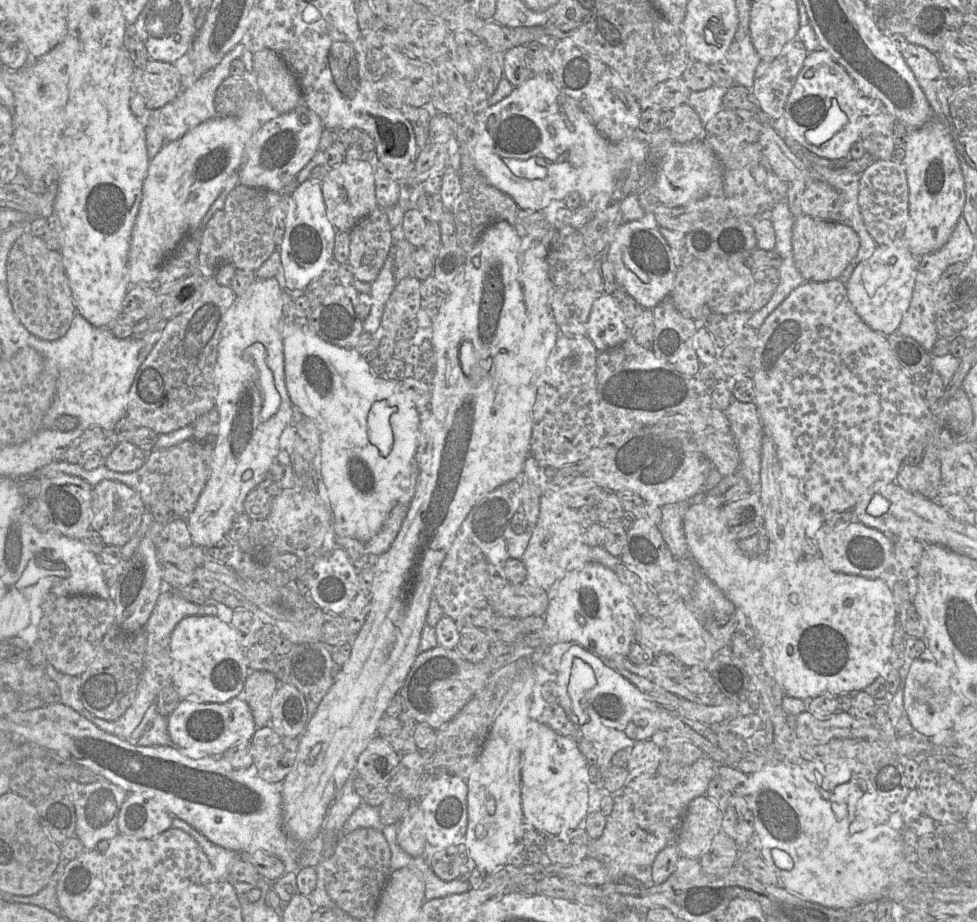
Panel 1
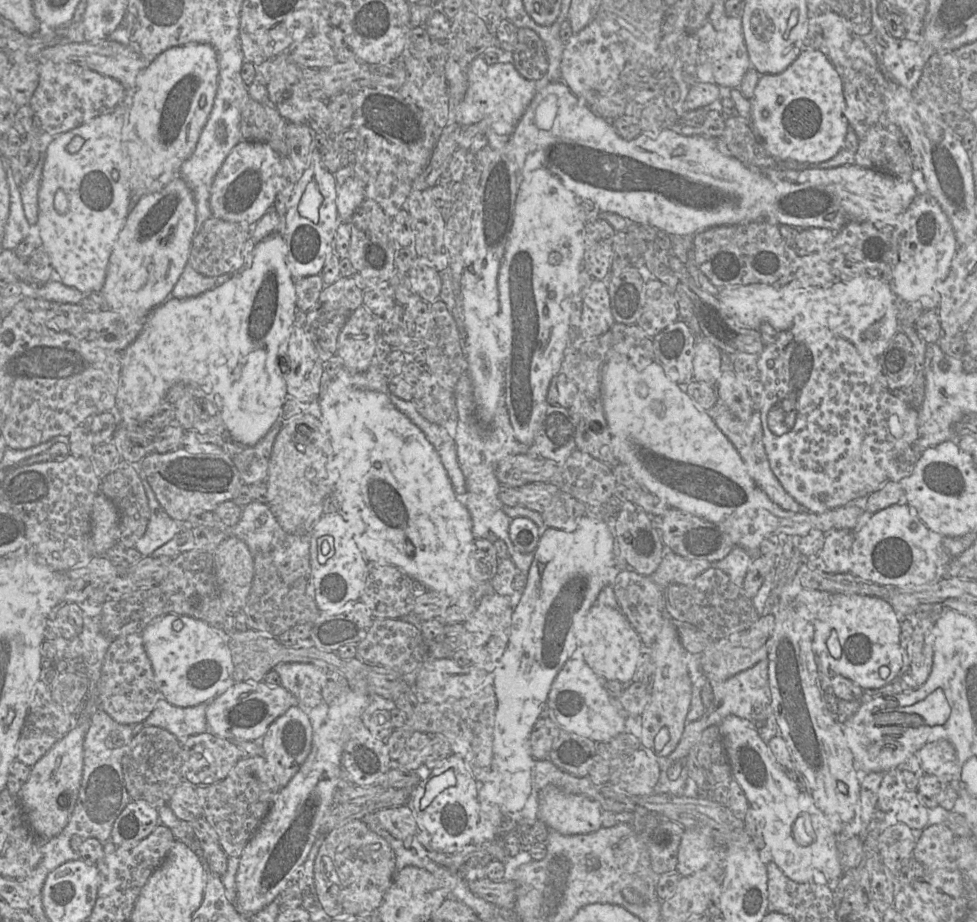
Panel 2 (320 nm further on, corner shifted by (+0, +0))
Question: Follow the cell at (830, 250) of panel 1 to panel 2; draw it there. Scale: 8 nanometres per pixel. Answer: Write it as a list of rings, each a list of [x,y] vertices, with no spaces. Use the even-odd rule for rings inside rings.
[[[918,193],[893,227],[889,264],[892,289],[898,301],[919,304],[924,310],[937,310],[939,284],[949,273],[958,242],[952,225],[938,202],[928,193]]]

